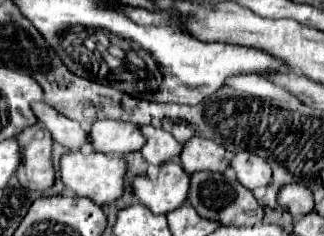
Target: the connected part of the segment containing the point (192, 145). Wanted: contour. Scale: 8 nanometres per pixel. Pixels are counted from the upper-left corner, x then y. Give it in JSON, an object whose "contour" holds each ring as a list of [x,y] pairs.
{"contour":[[[204,138],[188,140],[184,144],[180,160],[188,174],[194,174],[198,170],[210,170],[210,172],[222,174],[230,166],[230,162],[226,158],[226,148],[222,144],[216,144],[212,140],[204,140]]]}

